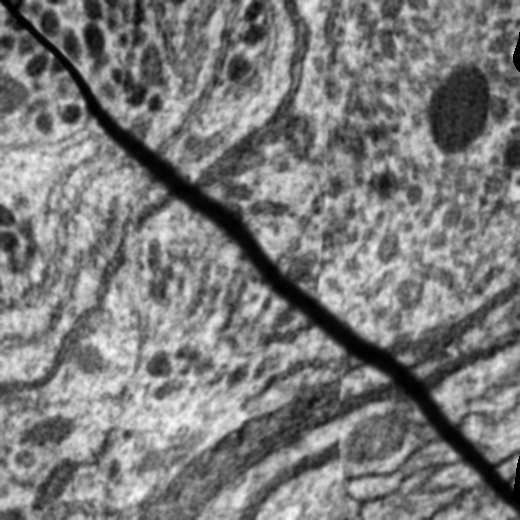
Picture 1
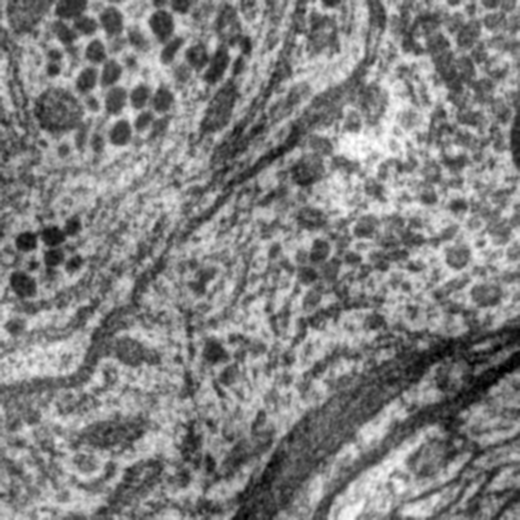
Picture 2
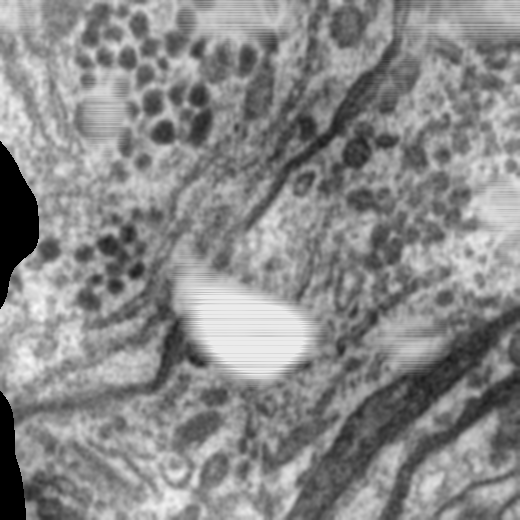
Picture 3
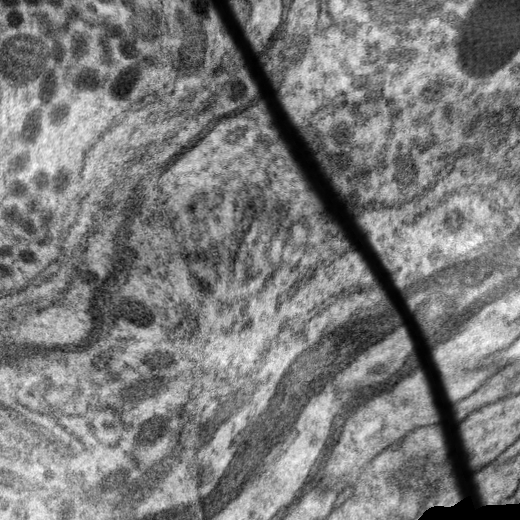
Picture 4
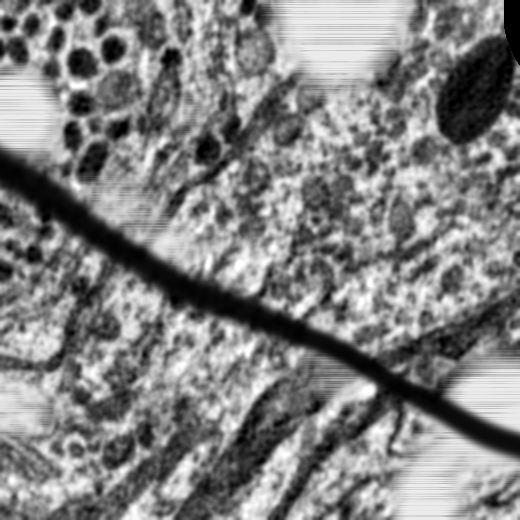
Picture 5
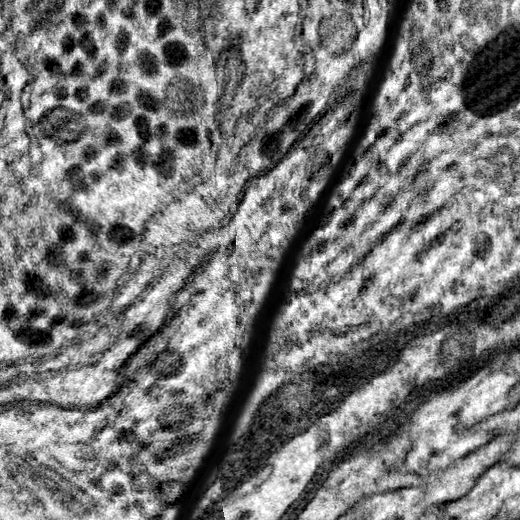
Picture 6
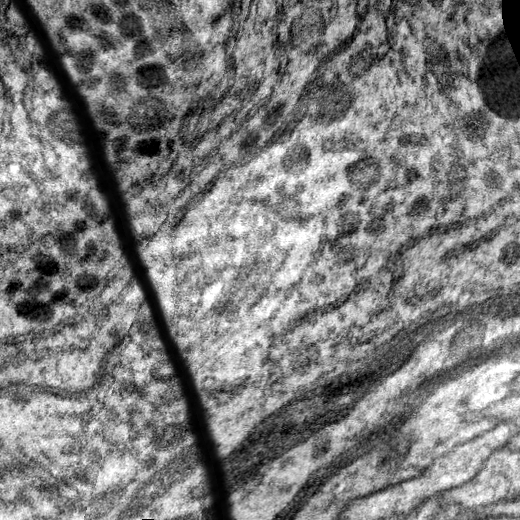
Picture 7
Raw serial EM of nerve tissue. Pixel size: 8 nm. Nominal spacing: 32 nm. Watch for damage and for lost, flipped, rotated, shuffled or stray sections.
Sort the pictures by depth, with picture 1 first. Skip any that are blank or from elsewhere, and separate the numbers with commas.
1, 2, 3, 4, 5, 6, 7

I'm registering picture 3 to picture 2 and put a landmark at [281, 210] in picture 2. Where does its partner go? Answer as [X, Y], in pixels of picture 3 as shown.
[338, 195]

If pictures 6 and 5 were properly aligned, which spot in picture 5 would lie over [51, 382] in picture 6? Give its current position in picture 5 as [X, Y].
[8, 331]

